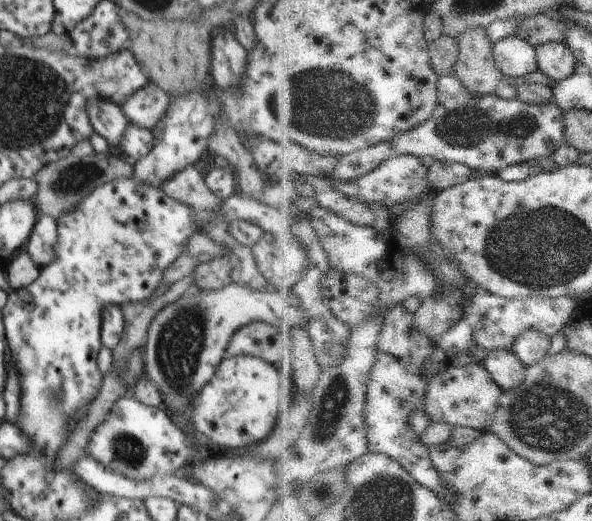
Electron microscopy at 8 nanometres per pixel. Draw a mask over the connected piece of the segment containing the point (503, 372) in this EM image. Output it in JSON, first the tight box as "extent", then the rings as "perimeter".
{"extent":[484,350,527,392],"perimeter":[[[493,350],[484,364],[505,392],[517,390],[527,380],[527,367],[514,350]]]}

